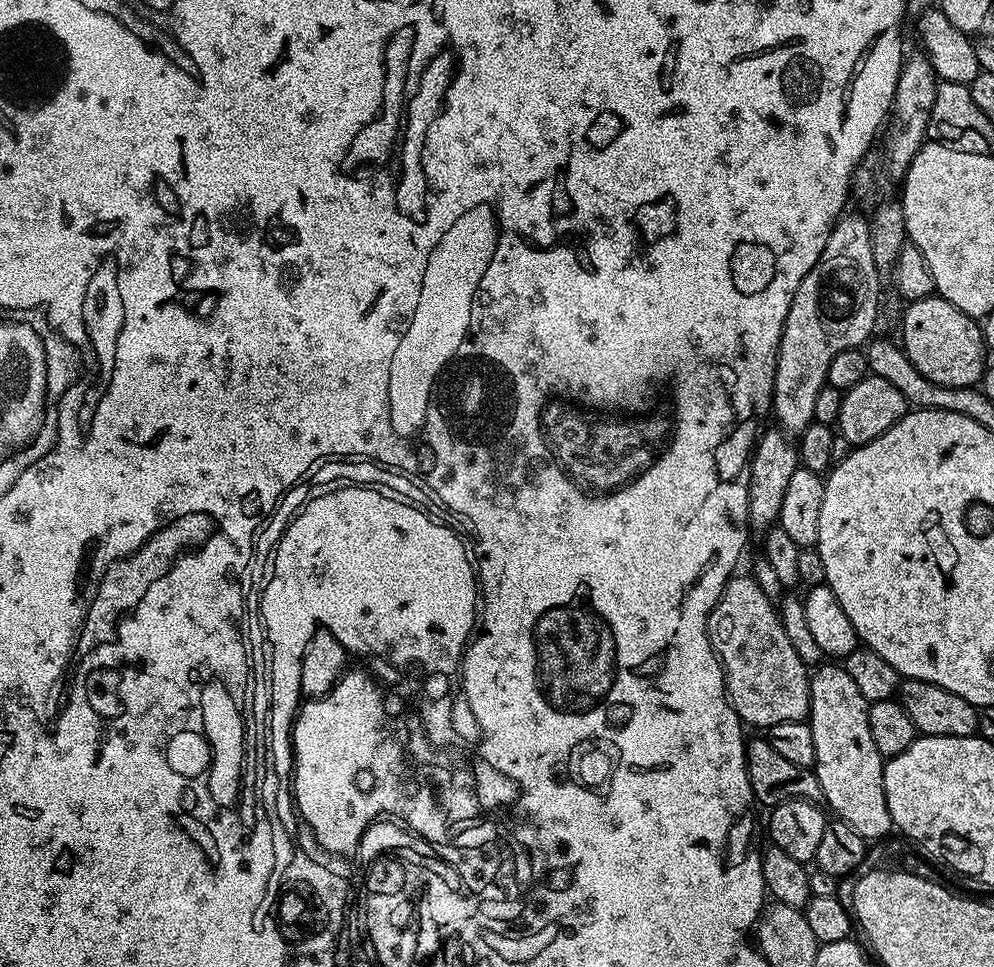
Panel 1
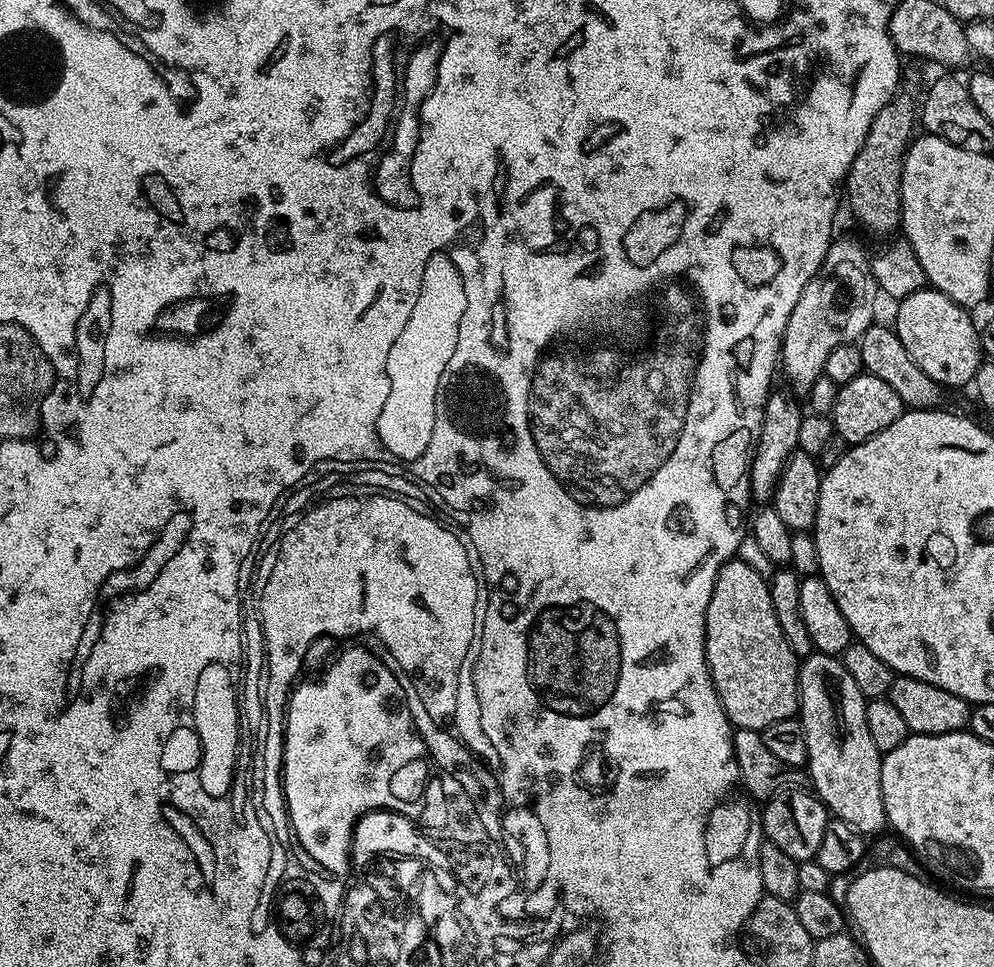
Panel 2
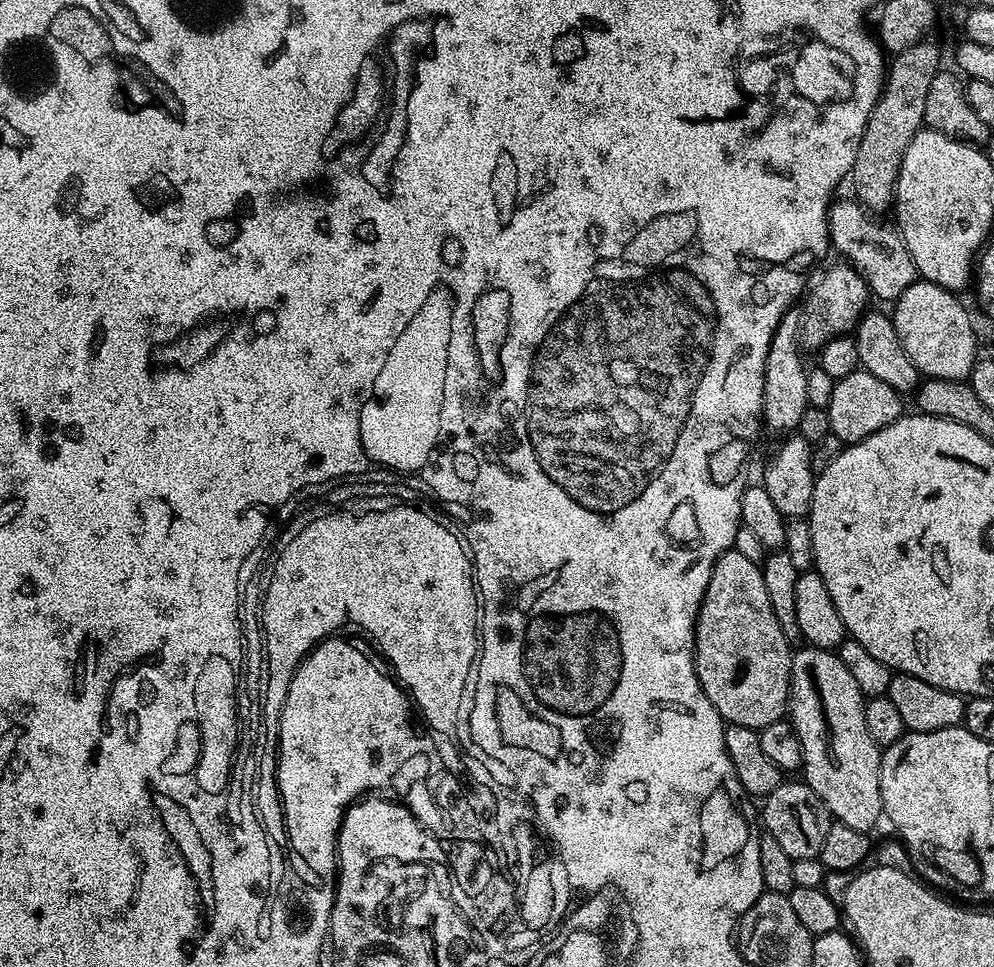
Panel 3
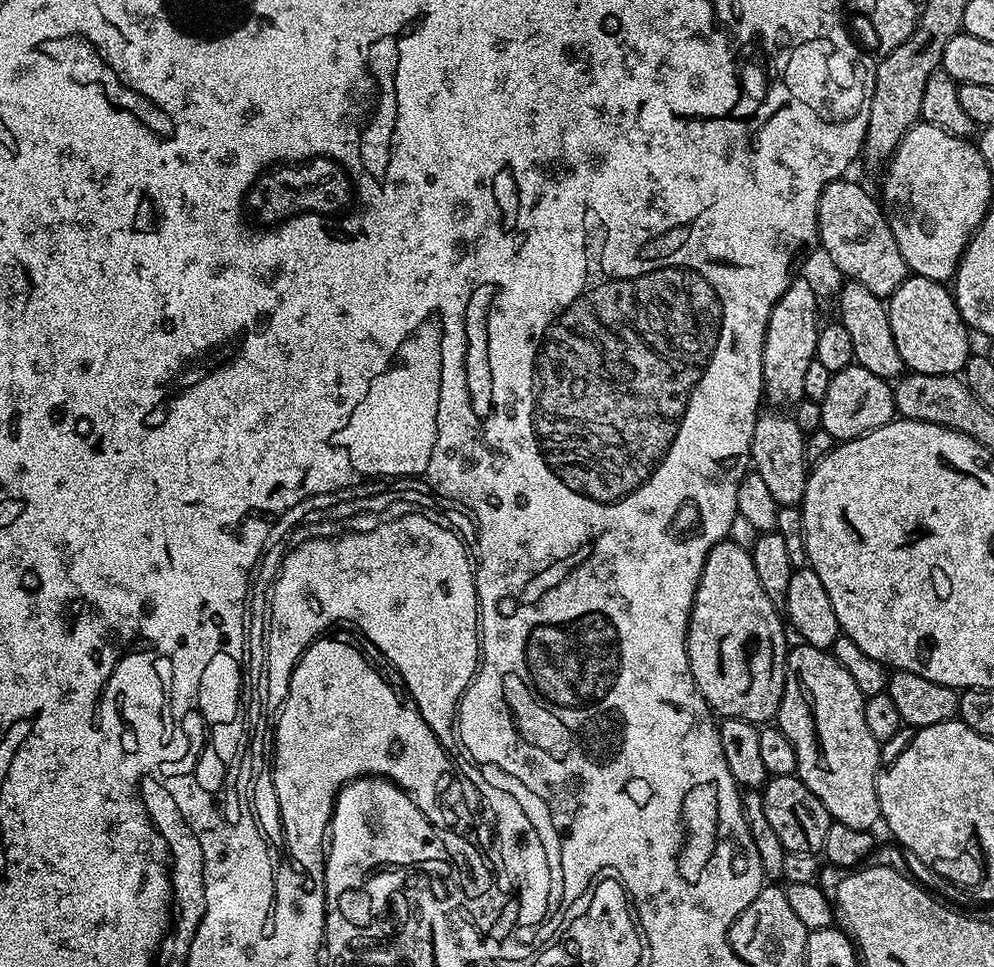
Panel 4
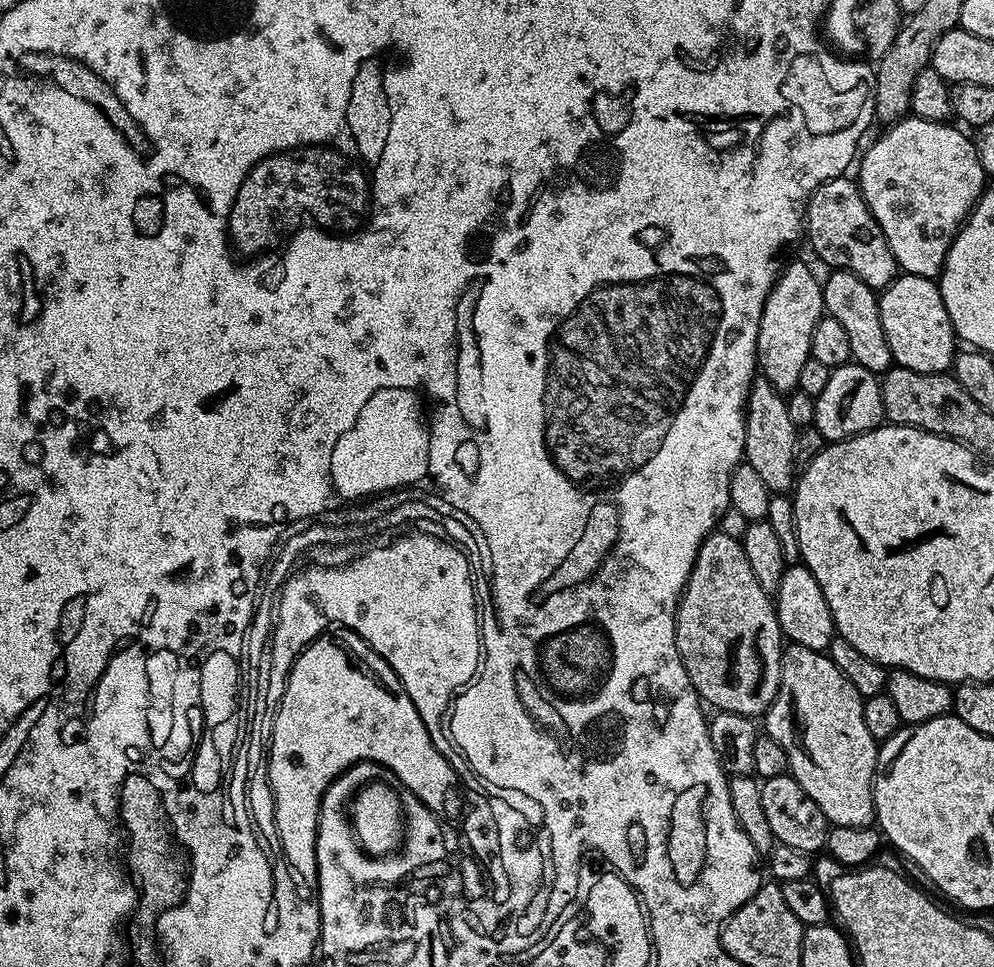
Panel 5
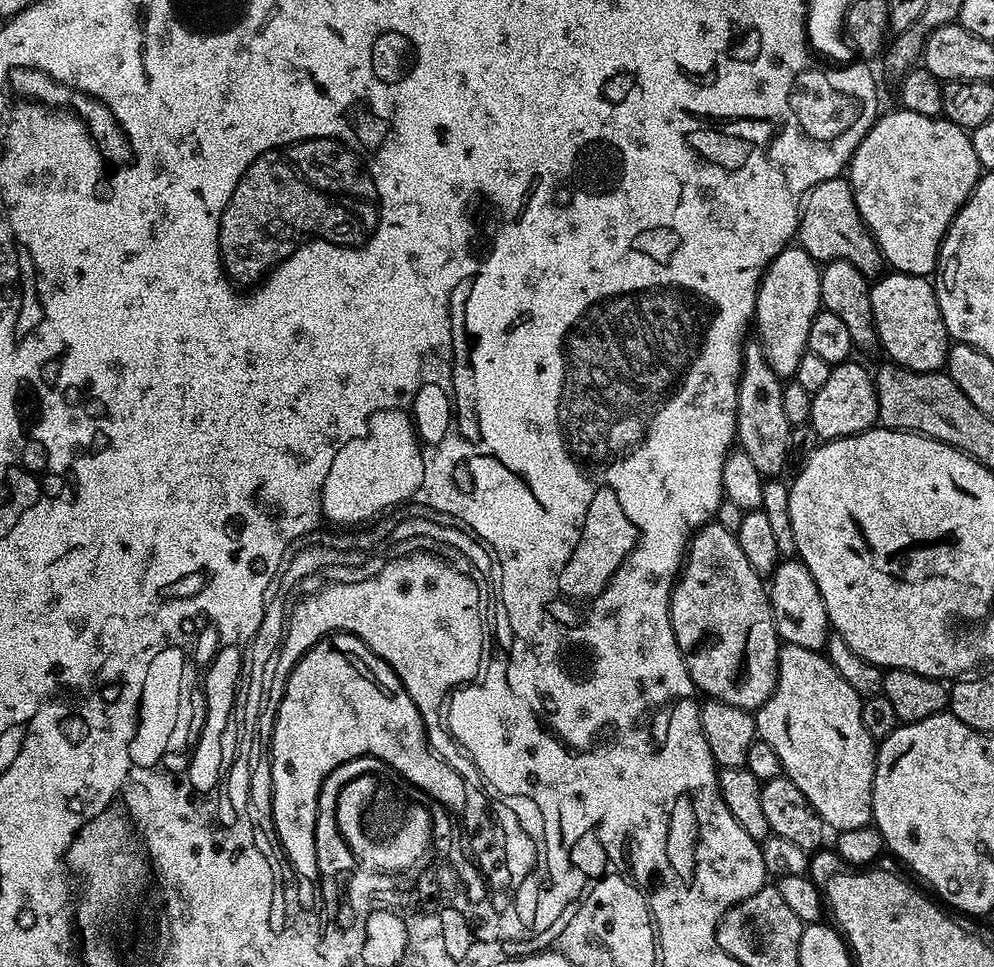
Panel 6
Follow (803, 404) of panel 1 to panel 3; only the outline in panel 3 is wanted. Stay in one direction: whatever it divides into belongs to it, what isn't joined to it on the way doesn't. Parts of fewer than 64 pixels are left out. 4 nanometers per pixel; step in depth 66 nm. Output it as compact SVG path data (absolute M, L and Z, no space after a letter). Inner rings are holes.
M836 262L832 269L807 289L803 297L802 319L800 322L800 343L805 349L819 350L826 342L839 336L849 335L869 307L868 284L847 262ZM812 288L812 289L811 289ZM808 296L808 297L807 297ZM868 304L868 305L867 305Z

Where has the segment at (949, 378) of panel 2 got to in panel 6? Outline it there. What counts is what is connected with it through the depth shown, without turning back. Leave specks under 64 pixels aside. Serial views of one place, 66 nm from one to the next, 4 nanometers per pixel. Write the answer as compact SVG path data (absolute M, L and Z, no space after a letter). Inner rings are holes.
M895 270L887 274L889 276L881 275L868 290L879 347L884 347L888 355L885 357L891 363L901 364L915 372L941 371L948 358L950 337L942 310L938 310L933 281L926 276L911 276Z

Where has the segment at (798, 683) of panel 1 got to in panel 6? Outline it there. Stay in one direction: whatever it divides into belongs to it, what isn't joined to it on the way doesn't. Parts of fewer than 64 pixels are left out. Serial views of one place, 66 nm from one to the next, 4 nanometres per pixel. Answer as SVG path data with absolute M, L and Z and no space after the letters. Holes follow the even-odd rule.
M709 522L704 527L696 529L692 539L688 541L684 563L676 577L676 583L672 585L672 629L678 642L678 650L686 662L686 670L690 674L693 684L705 697L749 710L761 708L768 701L770 694L776 688L776 667L778 666L782 641L776 634L774 618L772 617L772 603L768 600L765 581L754 570L754 566L750 566L746 554L742 554L742 546L738 546L735 532L726 530L718 523Z

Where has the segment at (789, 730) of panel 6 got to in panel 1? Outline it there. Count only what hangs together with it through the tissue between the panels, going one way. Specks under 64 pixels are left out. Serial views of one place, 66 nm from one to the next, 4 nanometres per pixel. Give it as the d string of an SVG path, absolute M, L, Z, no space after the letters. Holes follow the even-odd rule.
M824 662L811 673L810 710L806 723L814 734L814 771L822 786L823 803L833 808L865 842L880 842L894 825L886 806L884 789L885 757L878 754L868 721L869 700L862 698L858 685L836 662ZM817 671L817 672L816 672ZM829 804L829 805L828 805Z

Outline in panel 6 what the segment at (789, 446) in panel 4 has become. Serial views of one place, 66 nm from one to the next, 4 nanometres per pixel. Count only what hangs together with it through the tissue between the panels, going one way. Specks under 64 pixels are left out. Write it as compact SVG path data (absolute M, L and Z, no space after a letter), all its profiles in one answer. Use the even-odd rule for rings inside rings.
M745 343L742 348L740 385L736 403L736 440L739 451L750 454L754 466L758 466L760 475L765 478L779 477L784 464L789 463L788 429L790 425L786 422L786 414L782 410L783 389L781 377L777 376L770 362L766 362L759 343Z

